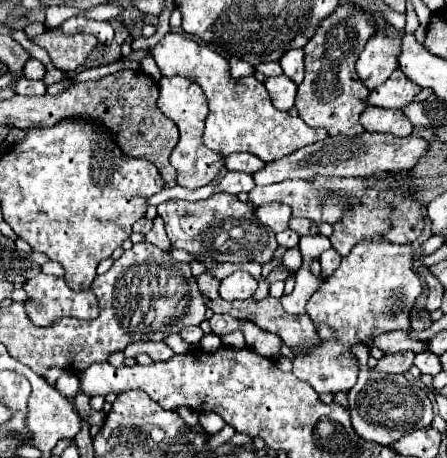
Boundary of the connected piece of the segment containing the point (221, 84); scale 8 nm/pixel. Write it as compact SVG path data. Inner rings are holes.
M168 33L166 37L158 41L154 49L150 49L150 55L154 57L162 75L188 77L202 87L208 99L208 107L210 107L202 139L208 149L224 157L238 153L238 151L246 151L270 163L306 145L324 141L328 137L326 131L312 129L300 117L292 117L290 113L276 109L270 101L270 95L264 83L260 83L256 77L232 79L228 61L216 51L208 49L206 45L196 43L194 39L188 39L180 33Z

